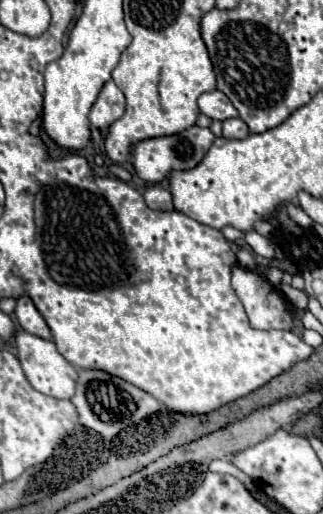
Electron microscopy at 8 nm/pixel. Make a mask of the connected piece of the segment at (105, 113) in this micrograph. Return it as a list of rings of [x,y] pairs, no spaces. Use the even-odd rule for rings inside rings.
[[[107,81],[89,111],[89,121],[97,129],[109,129],[109,125],[117,121],[123,113],[125,113],[125,95],[113,81]]]

